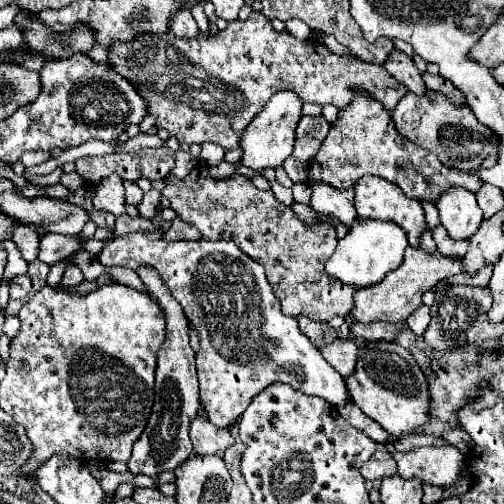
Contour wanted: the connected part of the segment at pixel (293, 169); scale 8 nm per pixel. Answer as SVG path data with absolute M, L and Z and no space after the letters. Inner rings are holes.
M290 156L283 162L282 168L294 183L307 181L309 165L302 164L293 156Z

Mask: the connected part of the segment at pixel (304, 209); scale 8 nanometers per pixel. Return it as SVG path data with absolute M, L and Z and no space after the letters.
M294 202L294 204L292 204L292 210L294 210L294 214L296 214L304 224L308 224L308 226L318 224L318 214L316 214L310 206L302 206L302 204Z

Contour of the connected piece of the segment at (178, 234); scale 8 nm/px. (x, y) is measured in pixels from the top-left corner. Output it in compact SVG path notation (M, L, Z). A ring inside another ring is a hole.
M178 216L172 220L172 226L164 232L162 236L166 242L174 242L174 240L200 240L200 232L190 226L190 224L184 224L184 220L180 220Z

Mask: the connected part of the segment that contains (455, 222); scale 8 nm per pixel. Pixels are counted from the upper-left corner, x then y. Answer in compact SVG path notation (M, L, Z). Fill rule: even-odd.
M450 188L436 204L440 222L452 240L470 240L482 224L482 210L476 196L464 188Z

